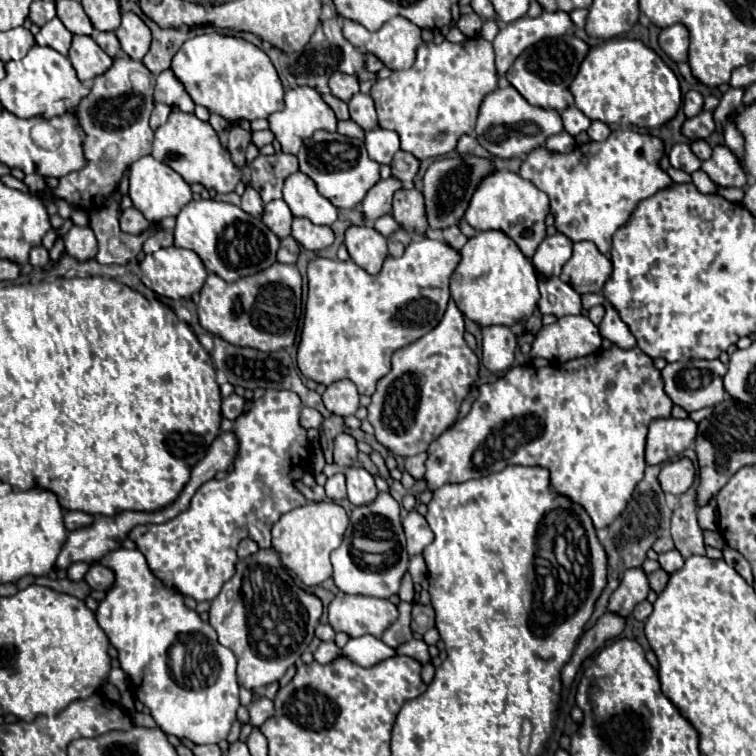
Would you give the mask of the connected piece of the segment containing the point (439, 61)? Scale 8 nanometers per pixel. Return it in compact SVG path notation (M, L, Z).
M478 36L478 38L468 38L460 44L452 44L448 40L444 40L442 44L424 42L418 48L414 66L408 70L392 72L386 80L376 80L376 84L370 90L370 96L376 104L380 128L394 130L400 136L400 148L404 152L414 154L418 160L426 160L426 158L436 158L452 152L460 136L464 134L474 136L478 108L484 96L494 92L496 86L498 86L498 74L494 66L492 42Z

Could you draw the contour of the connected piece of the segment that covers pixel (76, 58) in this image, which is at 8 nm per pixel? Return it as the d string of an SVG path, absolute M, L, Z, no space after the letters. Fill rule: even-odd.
M74 34L68 58L80 82L92 80L112 66L112 58L108 58L108 54L104 54L104 50L100 50L100 46L90 36Z

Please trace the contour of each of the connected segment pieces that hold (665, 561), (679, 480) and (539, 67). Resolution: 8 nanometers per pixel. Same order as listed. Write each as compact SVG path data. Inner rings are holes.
M670 550L670 552L660 554L658 562L660 562L660 566L664 570L668 570L668 574L672 574L672 572L676 572L676 570L680 570L684 566L684 558L682 558L682 554L678 550Z
M688 458L666 462L660 472L662 490L672 494L684 494L694 484L694 478L696 478L696 468Z
M564 34L558 38L548 38L542 40L530 48L526 48L516 62L512 64L512 68L506 74L506 80L532 104L532 106L540 106L546 110L564 110L568 106L574 106L574 98L570 94L570 82L576 76L582 60L586 58L590 46L580 40L574 34Z

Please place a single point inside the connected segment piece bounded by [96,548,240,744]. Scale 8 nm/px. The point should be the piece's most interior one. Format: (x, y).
(143, 618)

